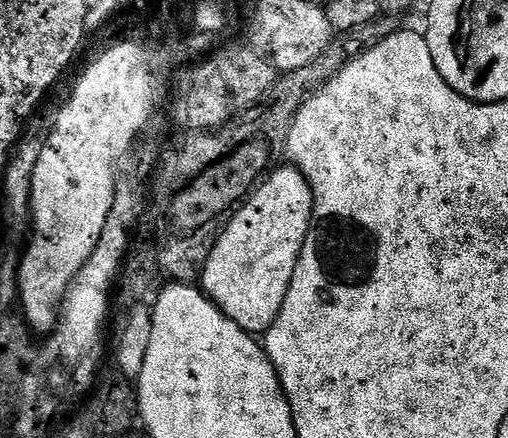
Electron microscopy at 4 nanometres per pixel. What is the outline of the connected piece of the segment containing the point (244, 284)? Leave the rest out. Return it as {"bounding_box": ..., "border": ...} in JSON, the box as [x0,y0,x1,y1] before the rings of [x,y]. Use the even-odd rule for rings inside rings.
{"bounding_box":[199,167,313,337],"border":[[[280,167],[270,170],[257,190],[234,210],[233,218],[221,230],[217,243],[209,251],[199,276],[200,286],[209,300],[223,314],[231,317],[231,321],[238,323],[254,337],[264,336],[265,332],[271,329],[275,317],[279,317],[279,309],[283,309],[283,301],[287,297],[287,289],[291,285],[299,253],[313,222],[313,190],[309,188],[309,182],[296,167]]]}

